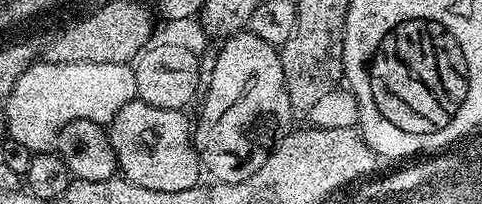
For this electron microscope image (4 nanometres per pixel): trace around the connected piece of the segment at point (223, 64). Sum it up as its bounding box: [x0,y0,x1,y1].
[192,30,292,184]

